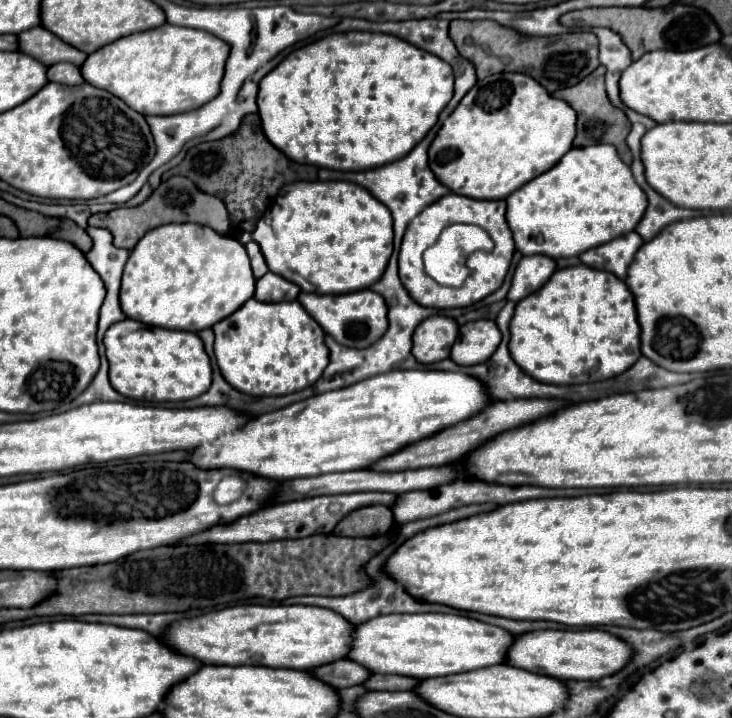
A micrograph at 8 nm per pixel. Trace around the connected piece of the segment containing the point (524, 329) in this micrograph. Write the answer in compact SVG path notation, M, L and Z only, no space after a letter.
M585 264L557 270L541 290L519 300L509 330L509 352L513 360L529 376L547 384L583 384L607 380L625 372L641 358L641 328L633 294L629 292L627 284L617 280L617 276L611 272L601 272Z

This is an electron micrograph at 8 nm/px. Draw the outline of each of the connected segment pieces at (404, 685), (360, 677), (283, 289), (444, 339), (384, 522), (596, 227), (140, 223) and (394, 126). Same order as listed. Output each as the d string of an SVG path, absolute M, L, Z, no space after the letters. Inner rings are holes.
M373 674L363 686L369 690L415 690L421 680L409 680L409 676L377 676Z
M337 660L311 670L311 674L339 690L363 684L371 676L369 672L365 672L365 668L361 668L361 664L353 664L353 660Z
M267 272L261 280L257 280L255 284L255 298L261 302L289 302L289 300L297 300L299 296L299 288L297 284Z
M449 316L425 318L413 334L413 356L421 364L433 364L449 358L451 346L457 340L459 324Z
M387 506L359 508L345 516L337 526L339 536L381 536L393 528L393 514Z
M595 144L587 148L571 148L567 156L549 172L537 176L507 198L507 222L513 232L515 246L521 254L545 254L551 258L579 256L589 248L605 244L625 232L631 232L645 214L645 192L633 180L631 168L619 158L611 144Z
M171 176L169 180L161 182L161 186L157 190L153 190L153 194L141 206L117 208L107 214L93 214L89 218L89 226L107 228L115 238L113 244L117 244L117 248L125 248L125 250L133 250L133 246L143 238L145 232L149 232L161 224L171 224L171 222L195 222L195 224L209 226L219 234L227 234L227 230L229 230L229 214L227 214L225 204L217 196L201 192L185 176Z
M373 32L329 34L291 52L259 84L259 116L269 142L301 164L371 170L405 158L453 98L453 70L413 44Z

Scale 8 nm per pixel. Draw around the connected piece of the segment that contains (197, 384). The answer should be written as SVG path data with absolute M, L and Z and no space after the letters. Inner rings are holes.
M137 320L115 322L105 332L109 380L117 392L131 400L181 402L197 398L211 386L211 360L197 334L145 326Z

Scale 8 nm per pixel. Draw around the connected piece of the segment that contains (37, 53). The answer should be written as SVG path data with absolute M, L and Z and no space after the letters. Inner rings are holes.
M43 26L25 30L19 34L19 50L35 56L39 62L53 66L57 62L73 62L73 64L83 64L87 60L87 54L73 48L67 42L61 42L59 36L49 32Z

